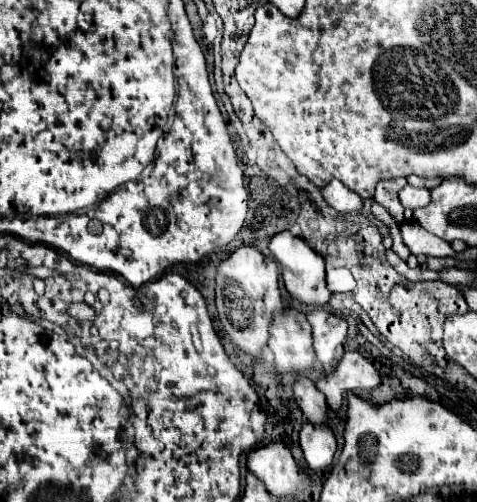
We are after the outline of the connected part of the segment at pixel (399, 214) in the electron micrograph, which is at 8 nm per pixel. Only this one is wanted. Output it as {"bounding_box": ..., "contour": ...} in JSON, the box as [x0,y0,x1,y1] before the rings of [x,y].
{"bounding_box":[375,177,407,223],"contour":[[[399,177],[399,179],[385,179],[385,181],[379,181],[377,183],[377,189],[375,189],[375,201],[379,205],[383,205],[391,217],[401,223],[403,221],[403,205],[399,203],[399,191],[407,185],[407,179]]]}

